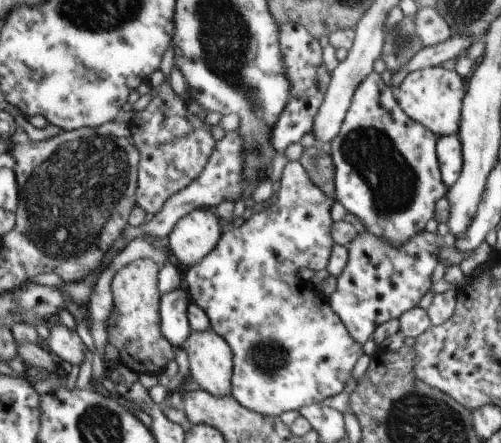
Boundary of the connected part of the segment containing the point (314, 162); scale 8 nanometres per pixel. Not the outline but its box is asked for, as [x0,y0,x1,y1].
[298,145,335,198]

